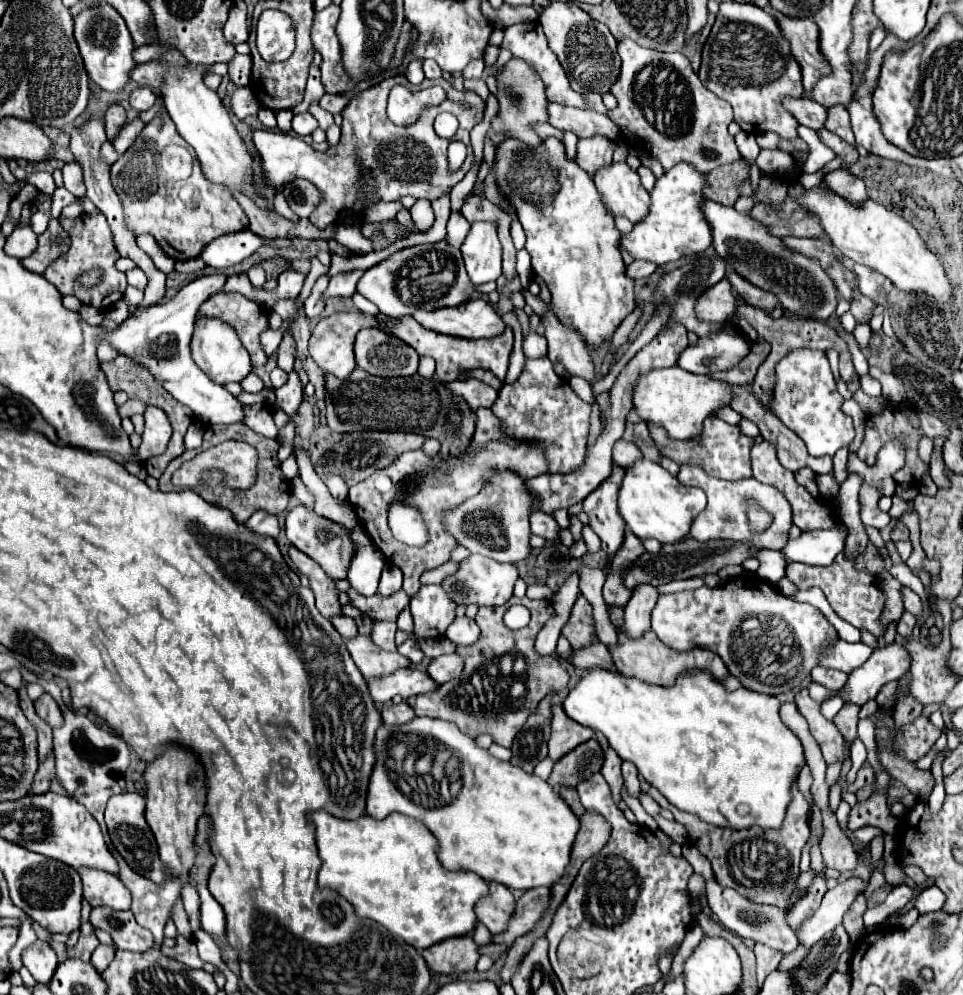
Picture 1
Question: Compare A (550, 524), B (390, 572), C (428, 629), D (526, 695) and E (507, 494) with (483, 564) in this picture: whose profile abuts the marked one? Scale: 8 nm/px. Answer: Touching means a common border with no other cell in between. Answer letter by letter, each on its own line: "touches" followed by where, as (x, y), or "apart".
A: apart
B: apart
C: touches (447, 594)
D: touches (496, 606)
E: touches (492, 559)

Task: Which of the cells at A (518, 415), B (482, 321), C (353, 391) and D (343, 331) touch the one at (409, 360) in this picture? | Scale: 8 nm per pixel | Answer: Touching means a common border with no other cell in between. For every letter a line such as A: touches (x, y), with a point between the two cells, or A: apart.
A: apart
B: apart
C: touches (384, 376)
D: touches (354, 342)

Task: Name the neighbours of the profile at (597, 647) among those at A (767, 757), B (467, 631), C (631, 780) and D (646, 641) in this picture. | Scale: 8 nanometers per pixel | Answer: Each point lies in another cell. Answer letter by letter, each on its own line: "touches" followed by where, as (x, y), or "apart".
A: touches (599, 667)
B: apart
C: apart
D: touches (610, 656)

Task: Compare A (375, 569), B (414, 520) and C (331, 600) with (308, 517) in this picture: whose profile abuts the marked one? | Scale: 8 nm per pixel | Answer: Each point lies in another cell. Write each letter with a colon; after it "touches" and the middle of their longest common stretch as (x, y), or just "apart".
A: touches (350, 560)
B: apart
C: touches (313, 561)

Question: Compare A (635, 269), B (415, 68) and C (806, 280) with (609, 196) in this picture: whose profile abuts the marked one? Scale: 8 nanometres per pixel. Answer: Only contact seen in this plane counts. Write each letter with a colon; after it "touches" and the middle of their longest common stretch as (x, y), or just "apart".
A: apart
B: apart
C: apart

